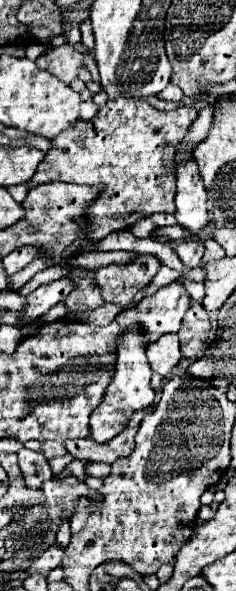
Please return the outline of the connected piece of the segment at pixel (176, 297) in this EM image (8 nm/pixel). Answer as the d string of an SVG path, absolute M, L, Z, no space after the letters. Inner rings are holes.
M177 278L167 286L159 288L153 296L147 296L139 302L137 308L129 308L117 314L121 332L129 330L133 324L139 324L145 332L145 344L155 342L161 334L177 332L185 312L189 310L191 296L185 290L185 284Z

